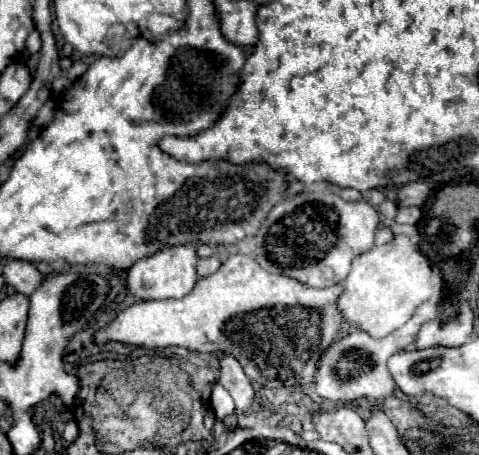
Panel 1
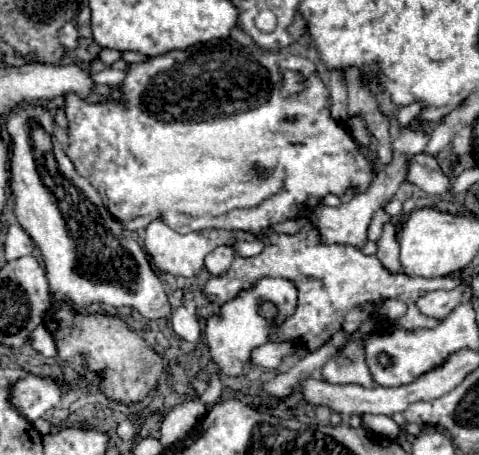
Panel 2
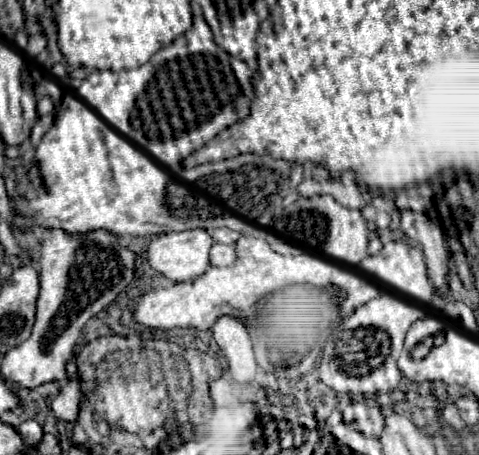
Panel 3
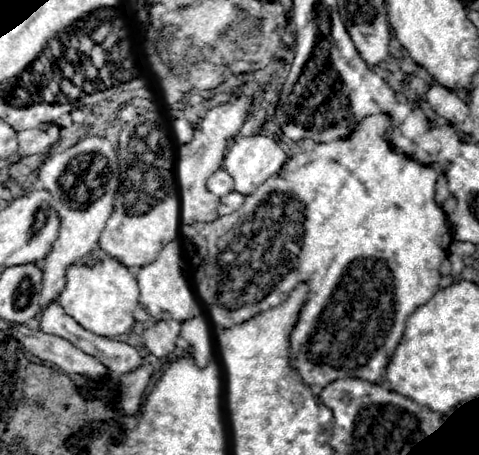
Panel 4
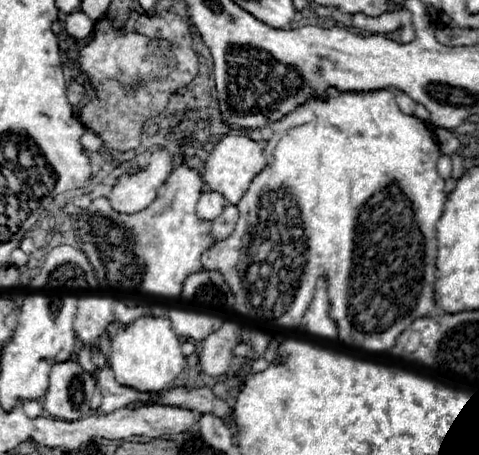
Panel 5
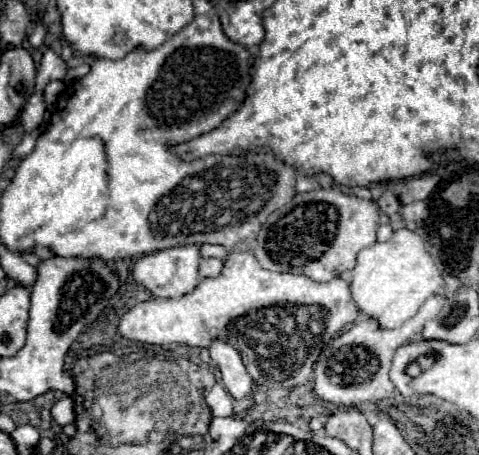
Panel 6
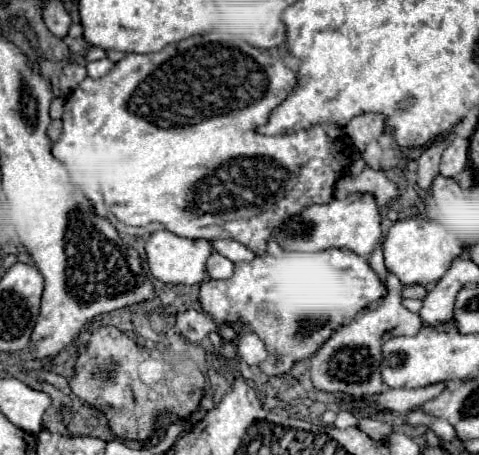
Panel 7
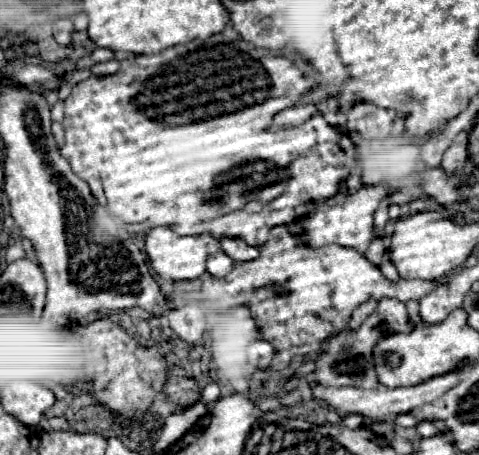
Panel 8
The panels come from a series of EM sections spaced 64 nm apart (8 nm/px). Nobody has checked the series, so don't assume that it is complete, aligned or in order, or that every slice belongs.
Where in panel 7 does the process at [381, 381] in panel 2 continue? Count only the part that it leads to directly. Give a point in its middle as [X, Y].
[439, 352]

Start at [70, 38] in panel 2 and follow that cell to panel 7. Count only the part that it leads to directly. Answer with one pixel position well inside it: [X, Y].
[56, 17]

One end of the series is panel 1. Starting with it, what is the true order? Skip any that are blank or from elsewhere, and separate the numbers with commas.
1, 6, 3, 4, 5, 7, 8, 2

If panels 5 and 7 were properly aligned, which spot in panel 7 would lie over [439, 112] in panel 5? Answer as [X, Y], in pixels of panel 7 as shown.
[45, 95]

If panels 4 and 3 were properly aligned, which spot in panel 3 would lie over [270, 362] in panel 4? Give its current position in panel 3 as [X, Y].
[280, 108]

